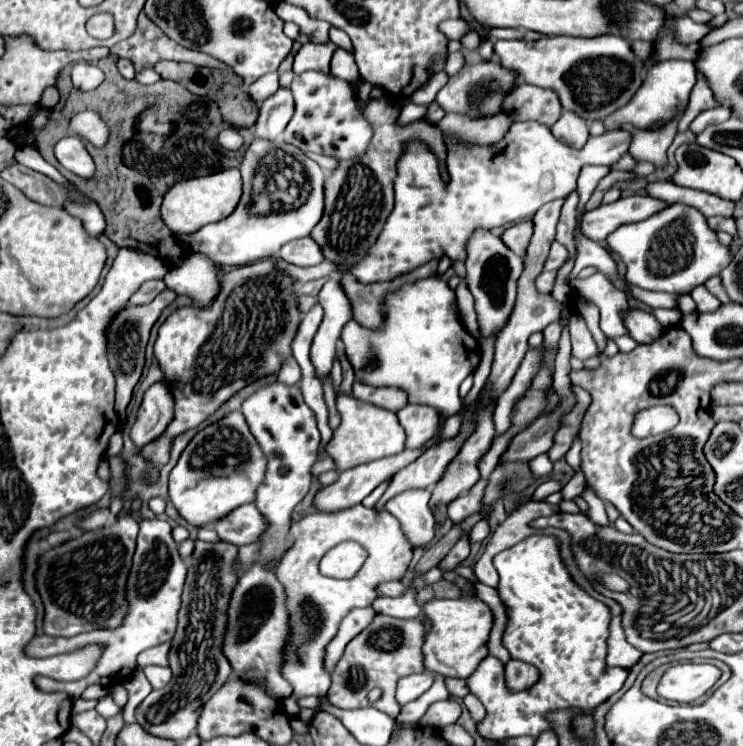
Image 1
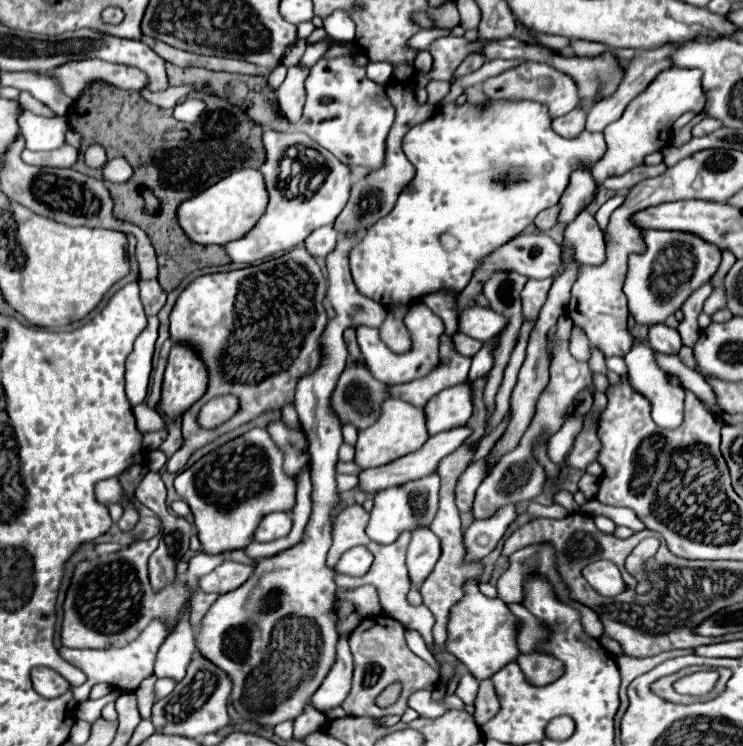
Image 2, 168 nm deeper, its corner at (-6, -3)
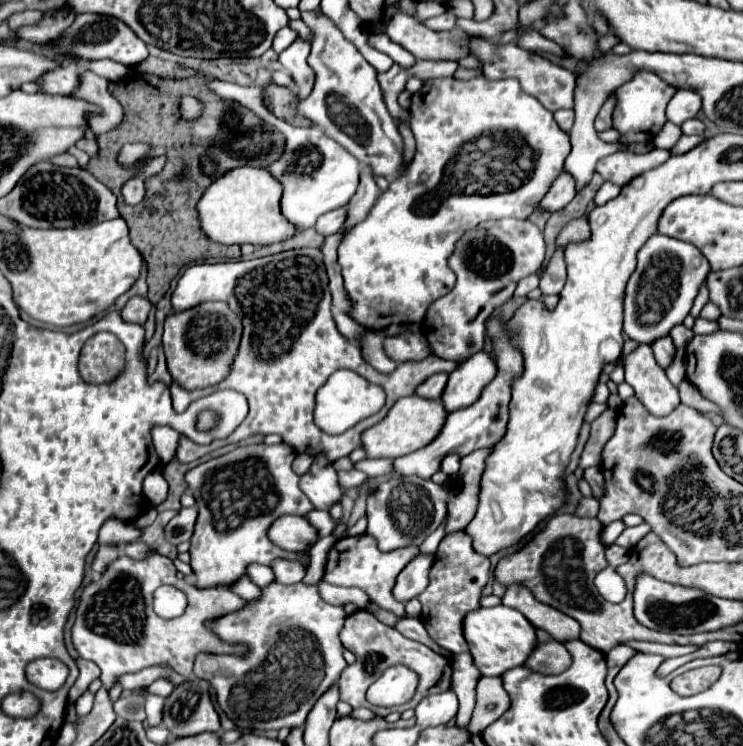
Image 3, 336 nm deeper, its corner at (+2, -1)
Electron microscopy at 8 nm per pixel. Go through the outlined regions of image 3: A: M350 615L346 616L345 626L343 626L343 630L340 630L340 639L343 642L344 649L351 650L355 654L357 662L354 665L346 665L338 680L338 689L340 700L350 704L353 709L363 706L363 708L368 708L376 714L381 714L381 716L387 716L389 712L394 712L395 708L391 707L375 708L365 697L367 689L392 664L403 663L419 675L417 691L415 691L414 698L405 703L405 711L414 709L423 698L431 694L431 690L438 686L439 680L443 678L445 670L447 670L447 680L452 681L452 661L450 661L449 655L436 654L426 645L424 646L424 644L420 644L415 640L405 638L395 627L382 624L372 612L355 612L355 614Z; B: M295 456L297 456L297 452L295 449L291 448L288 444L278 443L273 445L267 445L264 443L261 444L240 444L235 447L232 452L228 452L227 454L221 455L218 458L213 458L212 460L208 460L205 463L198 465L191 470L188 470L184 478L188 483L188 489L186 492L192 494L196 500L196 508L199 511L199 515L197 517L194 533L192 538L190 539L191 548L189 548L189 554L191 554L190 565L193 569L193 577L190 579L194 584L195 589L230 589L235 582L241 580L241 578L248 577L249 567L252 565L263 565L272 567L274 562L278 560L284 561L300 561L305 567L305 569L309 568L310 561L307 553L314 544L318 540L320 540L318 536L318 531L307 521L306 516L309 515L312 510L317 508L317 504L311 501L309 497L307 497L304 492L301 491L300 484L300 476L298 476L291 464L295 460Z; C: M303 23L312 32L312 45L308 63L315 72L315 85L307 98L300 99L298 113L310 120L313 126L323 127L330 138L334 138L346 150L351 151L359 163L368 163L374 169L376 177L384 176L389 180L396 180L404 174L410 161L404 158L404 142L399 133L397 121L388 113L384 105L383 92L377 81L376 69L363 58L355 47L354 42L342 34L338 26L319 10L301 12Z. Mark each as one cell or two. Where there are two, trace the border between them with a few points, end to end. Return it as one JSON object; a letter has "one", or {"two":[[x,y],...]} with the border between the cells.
{"A":"one","B":{"two":[[305,517],[282,515],[267,532],[268,537],[276,545],[304,553]]},"C":"one"}

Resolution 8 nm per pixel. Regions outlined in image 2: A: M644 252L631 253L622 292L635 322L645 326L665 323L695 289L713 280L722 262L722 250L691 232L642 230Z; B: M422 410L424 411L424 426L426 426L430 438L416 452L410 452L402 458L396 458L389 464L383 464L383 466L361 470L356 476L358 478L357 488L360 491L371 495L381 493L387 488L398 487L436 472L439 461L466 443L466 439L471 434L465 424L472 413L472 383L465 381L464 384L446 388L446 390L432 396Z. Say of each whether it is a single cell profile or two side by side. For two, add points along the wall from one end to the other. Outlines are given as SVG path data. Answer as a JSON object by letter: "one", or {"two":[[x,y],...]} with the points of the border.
{"A":"one","B":{"two":[[464,425],[439,431],[430,437]]}}

